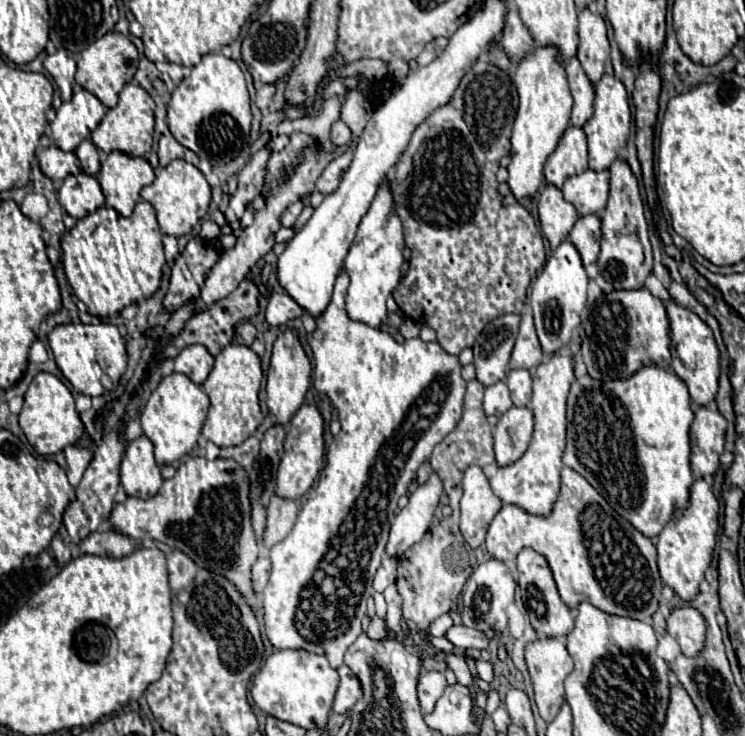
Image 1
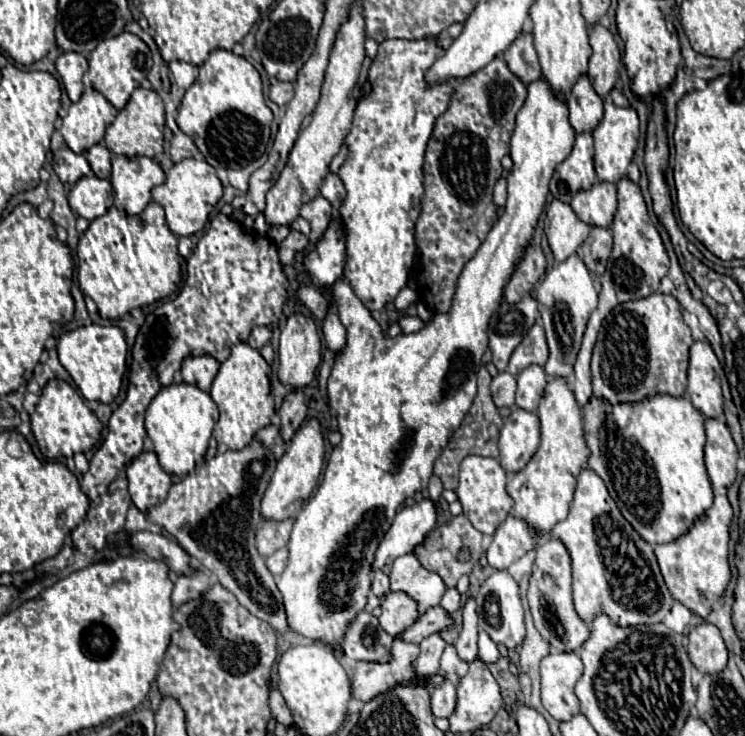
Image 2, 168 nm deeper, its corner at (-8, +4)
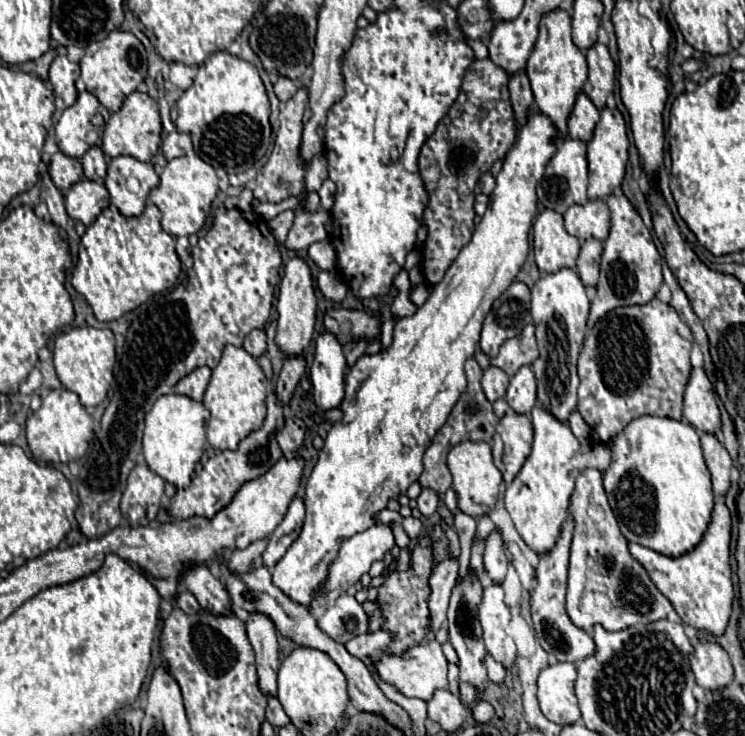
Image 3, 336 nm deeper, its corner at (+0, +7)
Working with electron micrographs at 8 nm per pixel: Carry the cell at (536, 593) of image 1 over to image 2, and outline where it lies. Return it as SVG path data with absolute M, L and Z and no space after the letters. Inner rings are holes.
M547 539L537 547L535 569L529 579L527 599L537 631L551 643L553 651L577 651L589 635L587 623L575 613L571 599L571 559L559 539Z

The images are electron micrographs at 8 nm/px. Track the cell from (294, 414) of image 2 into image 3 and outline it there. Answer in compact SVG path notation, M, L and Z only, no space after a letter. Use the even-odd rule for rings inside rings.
M285 356L283 358L283 370L279 374L277 390L275 390L275 394L283 406L289 404L289 398L291 398L295 386L299 384L303 372L305 372L305 358L303 356Z

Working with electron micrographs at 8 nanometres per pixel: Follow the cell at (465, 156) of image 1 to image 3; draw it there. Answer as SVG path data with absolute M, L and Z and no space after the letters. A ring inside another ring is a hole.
M489 58L475 60L467 68L461 92L459 92L455 104L451 106L449 114L437 124L435 132L429 136L429 140L421 148L419 172L421 172L421 178L425 182L425 188L429 192L429 204L427 204L425 214L423 214L423 222L427 224L429 234L425 240L421 268L425 274L425 282L429 282L433 286L439 284L439 280L443 280L445 270L451 266L451 262L455 260L459 250L473 236L473 230L475 230L475 222L473 222L473 218L475 218L475 210L473 210L475 192L473 190L475 190L479 176L489 172L495 160L503 160L507 156L507 152L511 150L511 144L515 142L517 128L515 128L515 116L511 112L507 82L509 82L507 72L501 70L499 66L495 66Z

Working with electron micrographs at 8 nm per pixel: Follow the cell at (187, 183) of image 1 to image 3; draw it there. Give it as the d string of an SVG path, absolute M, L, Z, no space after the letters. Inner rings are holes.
M197 154L179 156L167 162L161 172L161 184L149 192L149 200L161 210L161 226L171 236L191 236L197 234L211 212L211 204L219 192L219 178L207 162L203 162Z

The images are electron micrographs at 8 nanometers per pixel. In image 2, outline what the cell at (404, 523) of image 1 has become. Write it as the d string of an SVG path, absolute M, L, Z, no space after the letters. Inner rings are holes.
M423 499L409 507L403 507L397 513L391 529L383 537L379 551L375 553L373 569L391 565L397 557L411 553L435 527L435 523L437 523L437 505L433 499Z

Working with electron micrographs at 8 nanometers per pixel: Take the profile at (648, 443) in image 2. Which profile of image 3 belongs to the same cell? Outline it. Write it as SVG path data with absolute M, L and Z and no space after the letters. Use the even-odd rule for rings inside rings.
M641 416L615 436L609 448L613 462L603 472L603 484L623 536L671 558L691 552L703 540L713 514L711 476L695 428L669 418Z

